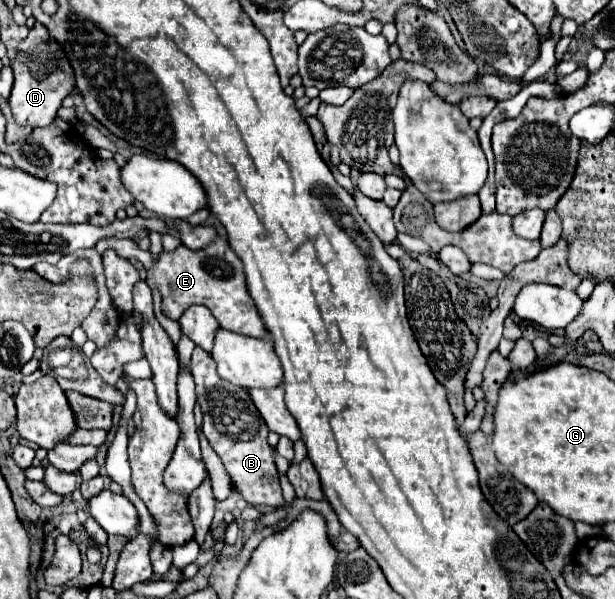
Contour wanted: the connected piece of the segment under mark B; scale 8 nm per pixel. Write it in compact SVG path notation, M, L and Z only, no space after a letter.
M194 348L190 374L194 376L198 404L204 412L202 432L208 438L212 450L220 456L226 472L232 478L232 486L252 506L282 506L284 498L268 444L268 426L258 414L252 400L248 398L248 392L240 386L222 380L216 372L216 362L202 348Z

